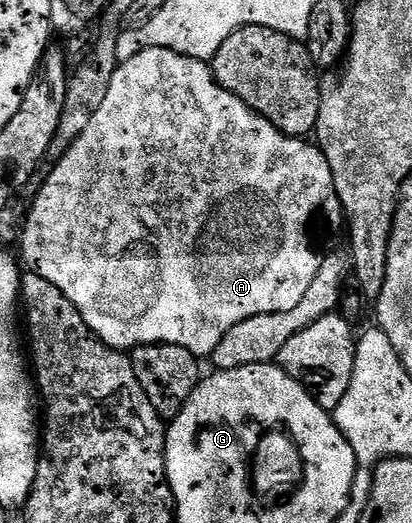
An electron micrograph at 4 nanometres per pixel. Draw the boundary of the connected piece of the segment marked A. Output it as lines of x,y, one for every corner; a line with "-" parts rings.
146,49
133,55
133,59
120,61
97,115
89,119
89,127
81,131
64,157
50,167
51,174
44,176
43,186
34,194
31,218
23,225
22,260
25,265
27,260
26,268
30,272
39,273
41,279
49,279
53,287
67,296
100,341
124,351
141,345
176,345
203,359
237,323
245,323
245,319
253,315
293,311
293,307
305,299
305,291
309,291
319,274
321,257
311,250
311,237
307,234
311,221
323,237
337,236
345,221
331,168
320,149
310,140
286,137
269,119
254,113
237,95
225,91
225,87
217,83
208,62
168,49

